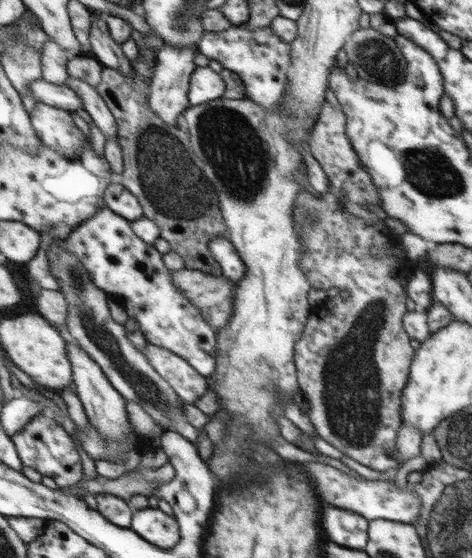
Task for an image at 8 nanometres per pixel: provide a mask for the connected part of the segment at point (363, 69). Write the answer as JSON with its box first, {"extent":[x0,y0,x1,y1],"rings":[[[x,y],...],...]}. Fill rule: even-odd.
{"extent":[344,26,407,87],"rings":[[[371,26],[355,30],[351,37],[346,39],[344,49],[348,62],[357,71],[358,78],[365,79],[370,83],[385,84],[387,87],[399,86],[405,80],[407,62],[399,46],[392,37],[381,34]]]}

